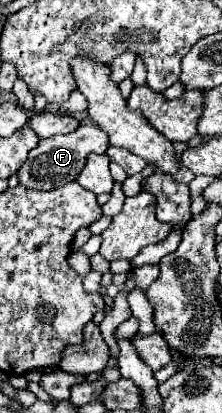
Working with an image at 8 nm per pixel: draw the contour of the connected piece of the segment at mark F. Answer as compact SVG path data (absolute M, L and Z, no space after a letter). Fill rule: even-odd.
M79 125L73 133L41 139L39 145L29 151L29 159L19 169L17 173L19 183L37 191L49 191L49 189L61 187L77 179L89 153L105 153L107 147L109 147L107 135L97 125Z

